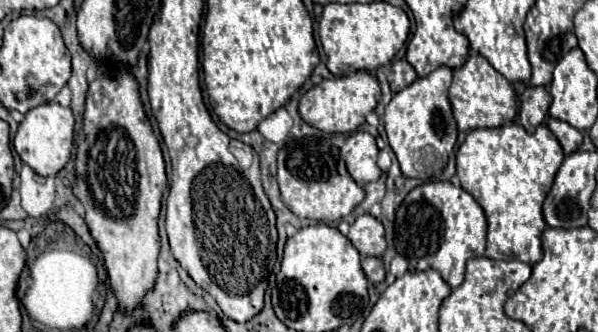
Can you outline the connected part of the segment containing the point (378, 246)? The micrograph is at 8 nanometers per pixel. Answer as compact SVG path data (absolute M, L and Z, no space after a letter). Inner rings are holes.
M361 214L351 224L347 238L353 242L353 246L359 250L359 254L365 256L381 256L387 248L383 224L373 218L371 214Z

